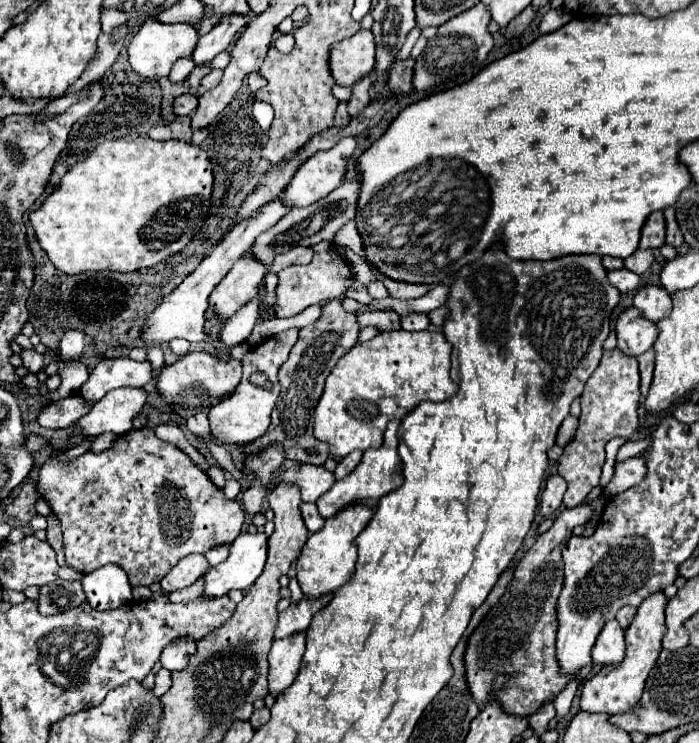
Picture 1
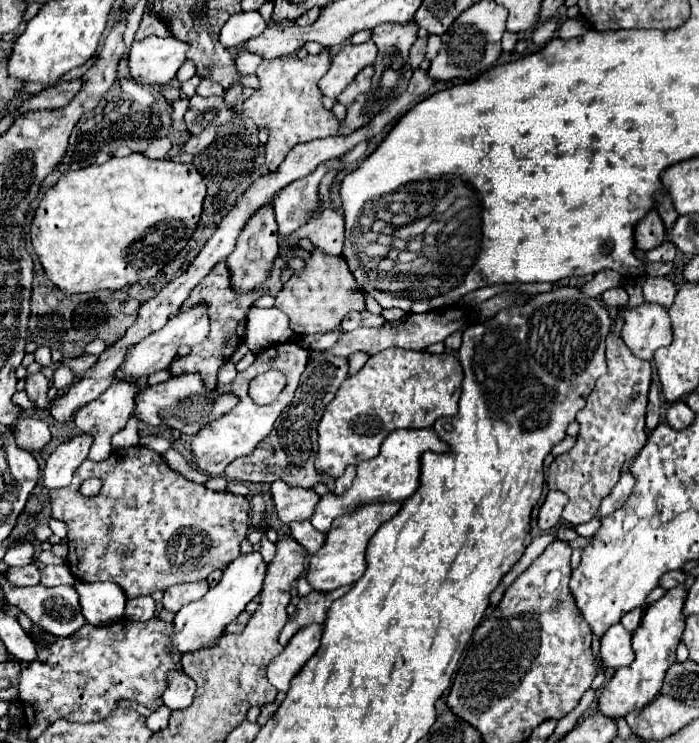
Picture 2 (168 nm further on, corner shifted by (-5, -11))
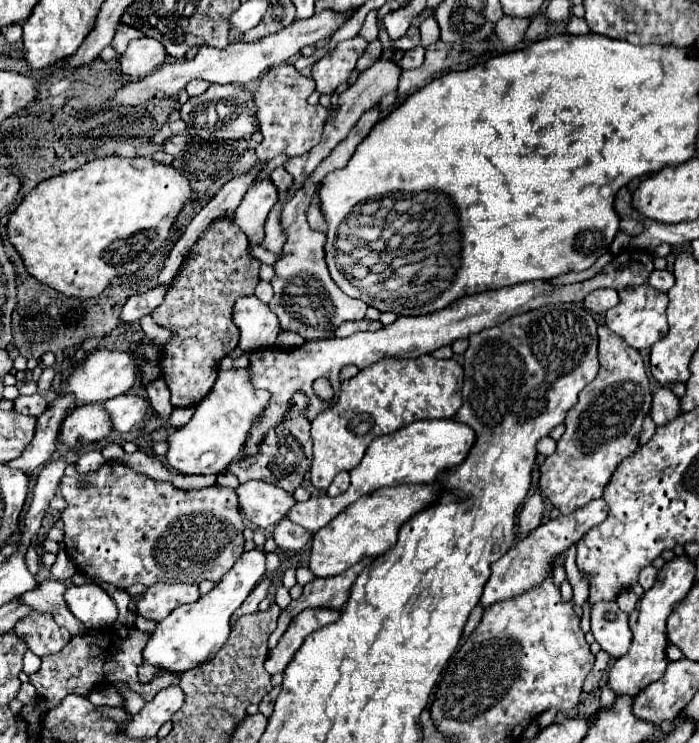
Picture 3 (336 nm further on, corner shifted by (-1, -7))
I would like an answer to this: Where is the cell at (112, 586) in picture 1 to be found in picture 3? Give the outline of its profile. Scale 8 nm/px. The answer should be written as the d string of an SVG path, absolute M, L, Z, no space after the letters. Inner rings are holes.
M99 584L69 586L65 600L73 616L79 618L87 630L101 630L117 620L117 606Z

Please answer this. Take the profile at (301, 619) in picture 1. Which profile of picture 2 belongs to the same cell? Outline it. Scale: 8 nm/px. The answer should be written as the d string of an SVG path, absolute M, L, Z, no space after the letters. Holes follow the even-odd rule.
M343 586L343 588L337 588L337 590L331 590L331 592L309 592L305 598L301 598L301 602L297 604L297 612L293 614L293 618L287 620L285 628L281 630L279 634L279 644L281 646L287 646L287 642L291 640L291 636L307 626L307 624L323 624L325 622L325 616L327 616L327 610L331 608L331 604L341 598L351 586Z

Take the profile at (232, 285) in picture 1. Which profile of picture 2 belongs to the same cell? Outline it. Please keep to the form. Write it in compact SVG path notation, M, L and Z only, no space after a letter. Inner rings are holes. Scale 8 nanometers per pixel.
M265 204L261 206L245 224L241 230L241 236L237 238L235 250L227 256L227 264L231 270L231 282L237 292L251 292L261 284L261 280L267 280L269 270L273 268L273 260L279 256L279 232L277 222L273 214L273 206Z

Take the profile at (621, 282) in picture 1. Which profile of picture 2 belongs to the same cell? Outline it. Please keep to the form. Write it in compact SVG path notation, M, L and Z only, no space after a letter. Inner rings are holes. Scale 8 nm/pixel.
M617 286L617 288L605 290L601 296L601 302L605 304L605 308L623 308L623 306L627 306L629 296L621 286Z

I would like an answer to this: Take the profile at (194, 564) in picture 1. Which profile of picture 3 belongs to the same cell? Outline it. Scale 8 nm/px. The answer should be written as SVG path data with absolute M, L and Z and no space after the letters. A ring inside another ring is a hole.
M155 584L147 588L147 592L137 602L135 610L137 614L143 614L145 618L161 622L177 606L195 602L199 596L201 594L197 584Z

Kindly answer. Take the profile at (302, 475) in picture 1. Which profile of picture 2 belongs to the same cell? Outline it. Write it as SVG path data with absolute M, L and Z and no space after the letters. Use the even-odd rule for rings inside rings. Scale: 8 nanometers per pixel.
M277 480L269 486L269 494L273 500L273 506L277 510L277 516L283 524L301 522L311 518L319 496L313 490L305 488L291 488L285 482Z

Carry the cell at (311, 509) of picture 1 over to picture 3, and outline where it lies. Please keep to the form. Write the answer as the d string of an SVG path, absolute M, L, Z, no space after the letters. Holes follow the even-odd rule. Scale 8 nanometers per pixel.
M285 518L285 520L281 520L281 524L277 524L273 538L275 538L277 546L283 550L299 550L313 538L313 532L309 532L303 526Z

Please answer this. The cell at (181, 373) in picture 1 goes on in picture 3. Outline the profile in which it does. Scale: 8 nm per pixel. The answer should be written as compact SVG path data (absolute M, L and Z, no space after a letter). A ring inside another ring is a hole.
M121 394L103 404L113 416L113 430L129 432L133 426L149 420L155 410L151 402L141 394Z

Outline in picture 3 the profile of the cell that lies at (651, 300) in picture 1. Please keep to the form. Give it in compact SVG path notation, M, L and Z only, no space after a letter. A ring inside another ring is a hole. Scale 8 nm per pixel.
M653 270L651 276L649 276L649 280L647 280L647 284L651 288L659 290L659 292L669 292L673 288L673 284L675 284L675 278L667 270Z

